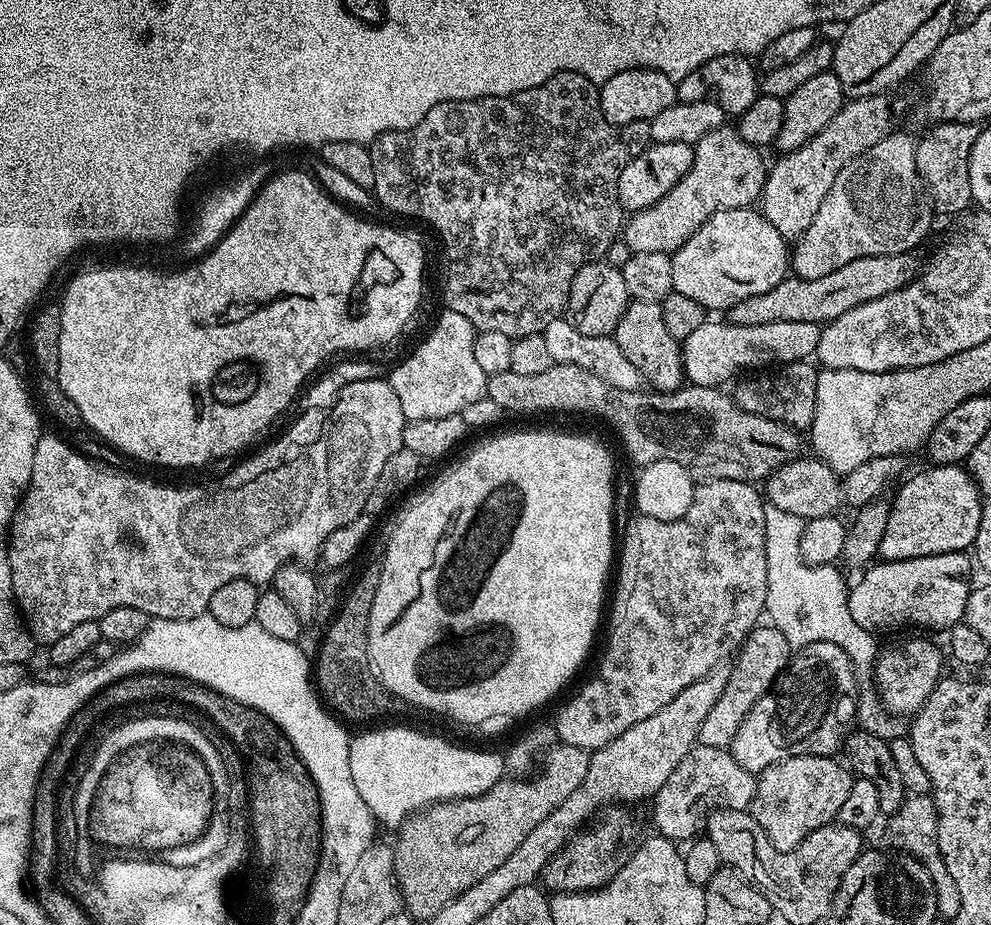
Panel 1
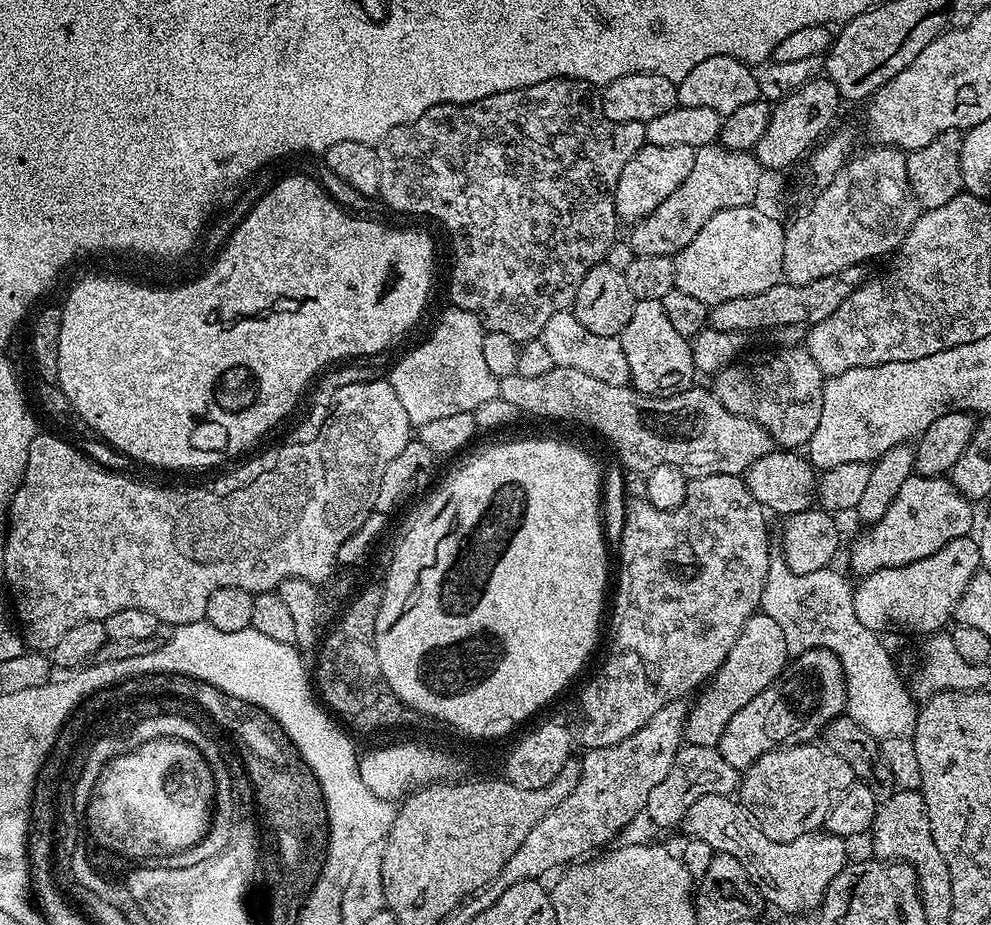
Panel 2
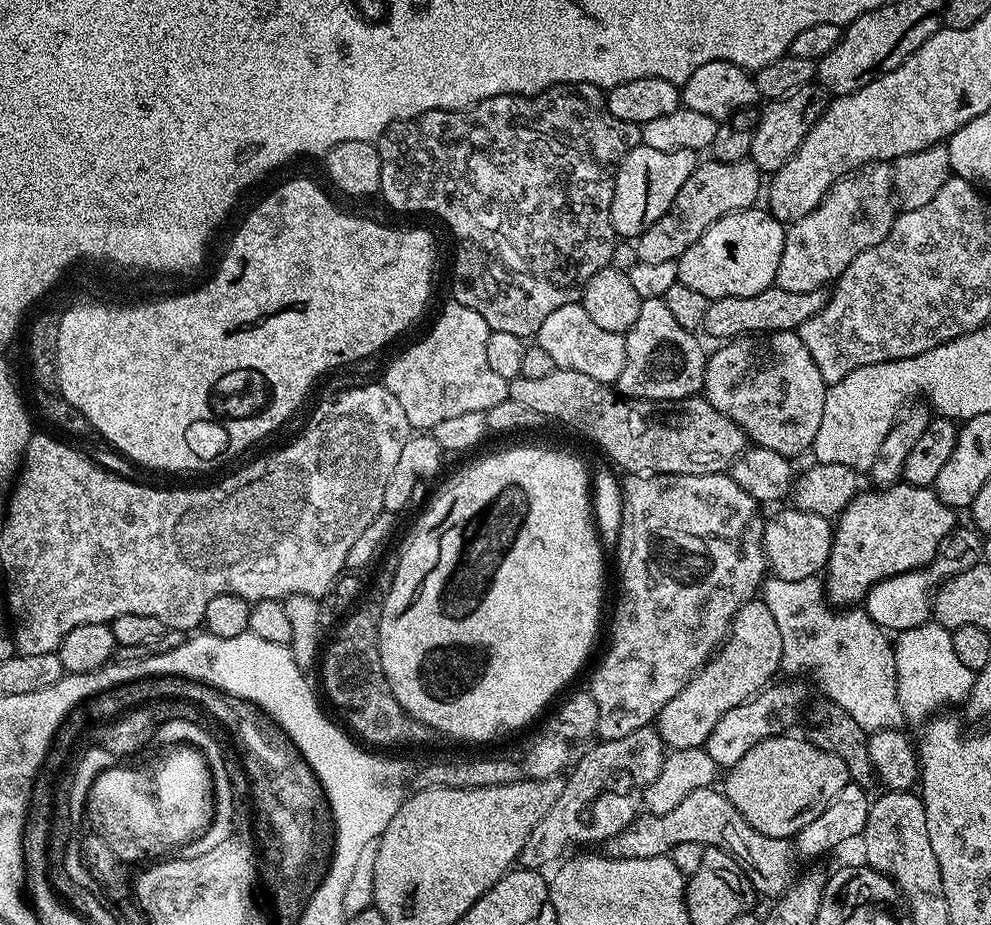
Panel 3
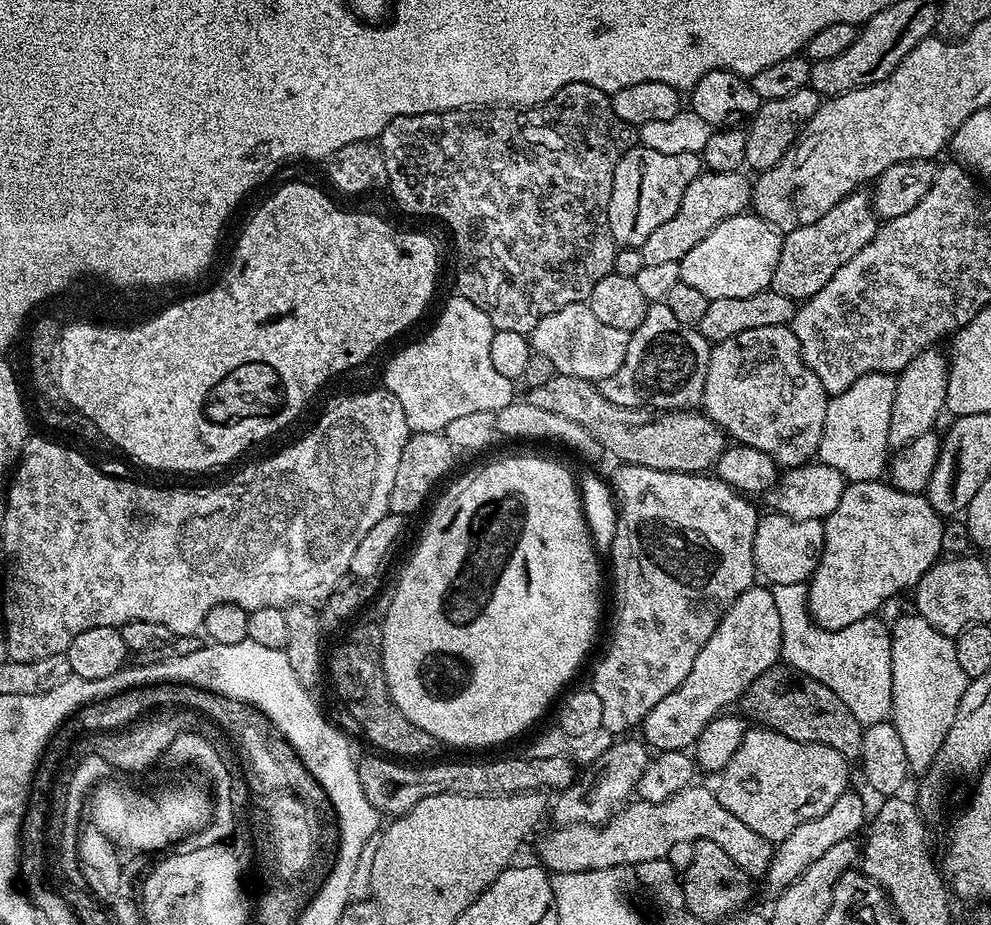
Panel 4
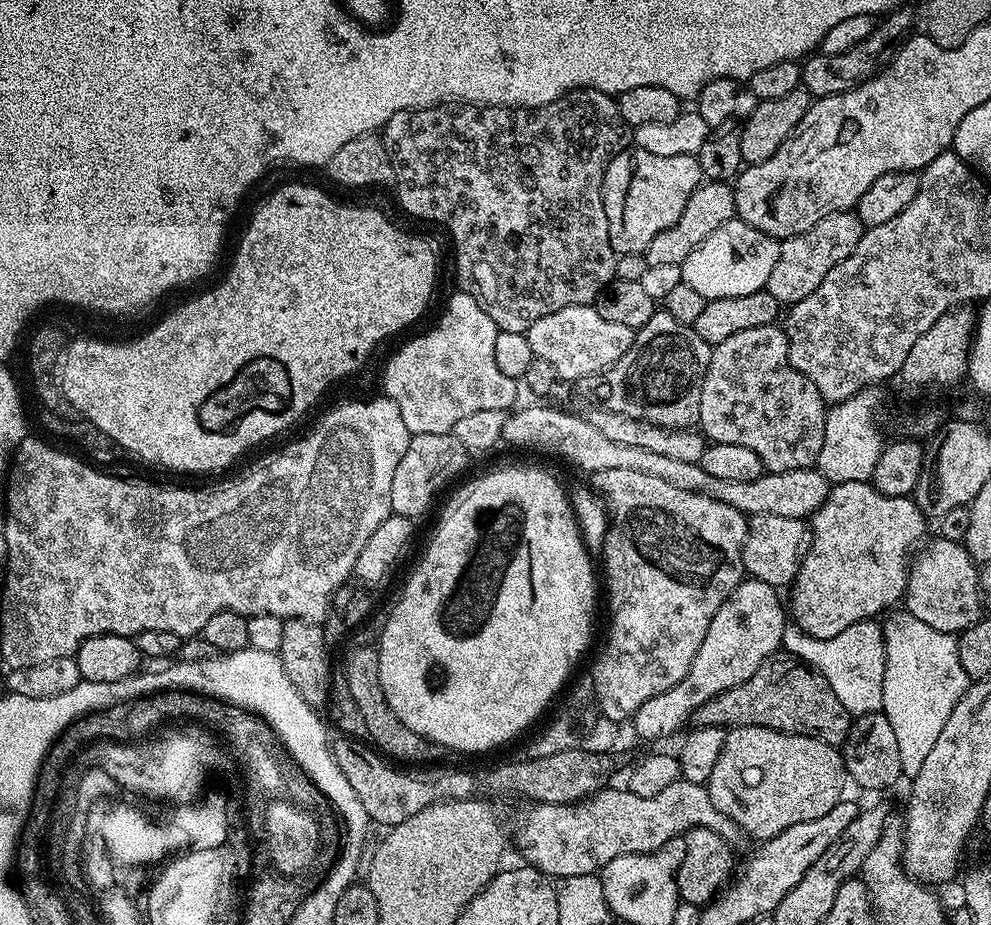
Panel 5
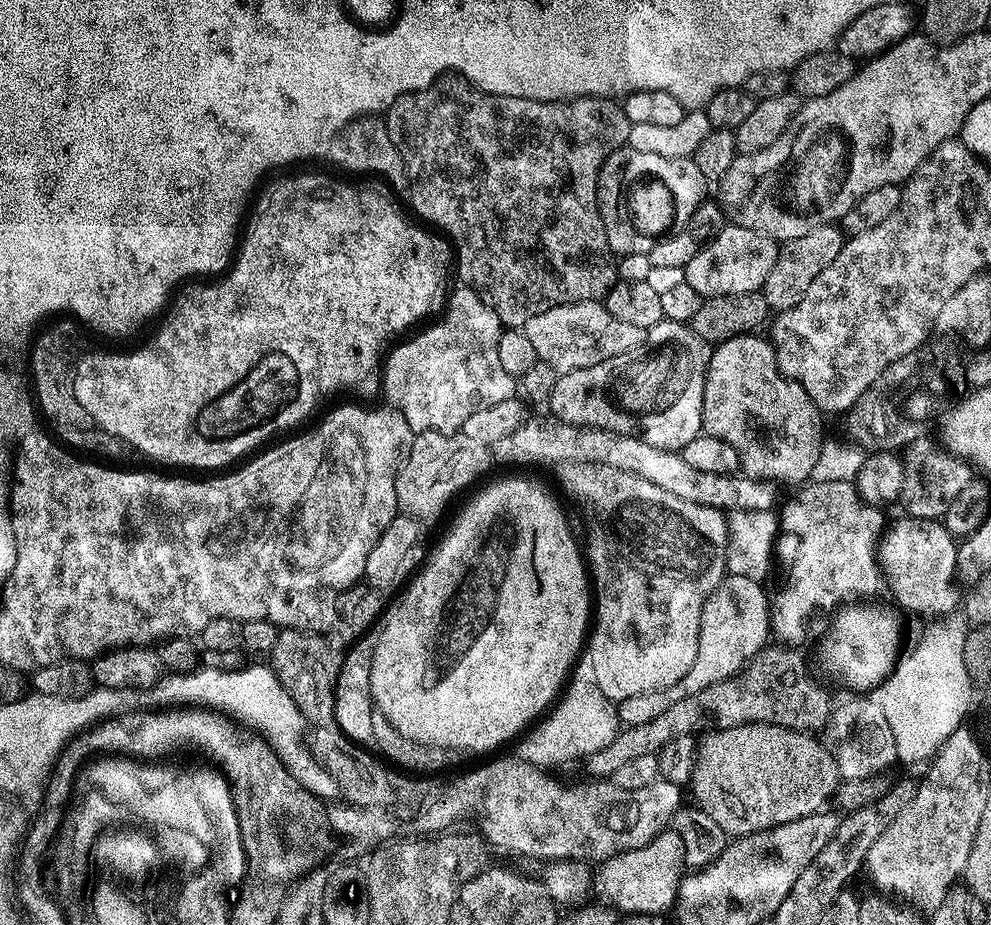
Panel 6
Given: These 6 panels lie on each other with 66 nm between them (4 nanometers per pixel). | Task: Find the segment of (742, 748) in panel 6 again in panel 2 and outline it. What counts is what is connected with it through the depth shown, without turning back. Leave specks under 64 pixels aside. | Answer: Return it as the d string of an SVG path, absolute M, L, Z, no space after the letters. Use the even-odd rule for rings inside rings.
M816 742L790 744L762 754L762 758L755 760L749 768L743 769L742 779L738 784L738 800L748 809L749 816L766 834L766 838L774 842L790 842L794 838L802 838L806 834L823 829L828 811L853 783L850 762L846 762L846 758L838 758L838 754L829 752Z

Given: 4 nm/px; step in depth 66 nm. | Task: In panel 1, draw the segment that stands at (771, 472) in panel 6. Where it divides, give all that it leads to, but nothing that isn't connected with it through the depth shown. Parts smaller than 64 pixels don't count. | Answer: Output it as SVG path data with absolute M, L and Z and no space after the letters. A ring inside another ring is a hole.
M803 360L794 361L792 364L782 364L771 370L761 371L759 374L745 375L745 380L737 386L736 392L734 391L736 405L750 414L770 418L787 428L811 429L816 405L817 369L811 368L810 364Z

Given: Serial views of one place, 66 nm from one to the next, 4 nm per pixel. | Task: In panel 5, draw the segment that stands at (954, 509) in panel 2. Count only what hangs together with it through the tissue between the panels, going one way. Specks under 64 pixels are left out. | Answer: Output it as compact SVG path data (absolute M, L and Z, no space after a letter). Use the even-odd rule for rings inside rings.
M867 480L832 484L831 487L829 487L826 502L822 502L820 509L812 513L810 517L810 547L803 553L800 570L796 573L795 581L790 588L790 593L792 592L790 612L791 615L792 612L796 615L793 616L795 623L799 624L805 632L812 633L814 638L829 640L835 636L844 636L845 633L855 628L856 625L863 622L863 620L871 620L879 617L879 612L882 612L881 614L887 613L893 606L899 605L901 601L903 601L904 593L908 587L910 557L921 547L922 541L925 539L924 523L926 523L925 514L916 504L912 496L887 496L879 492L877 488L873 488L871 483Z

